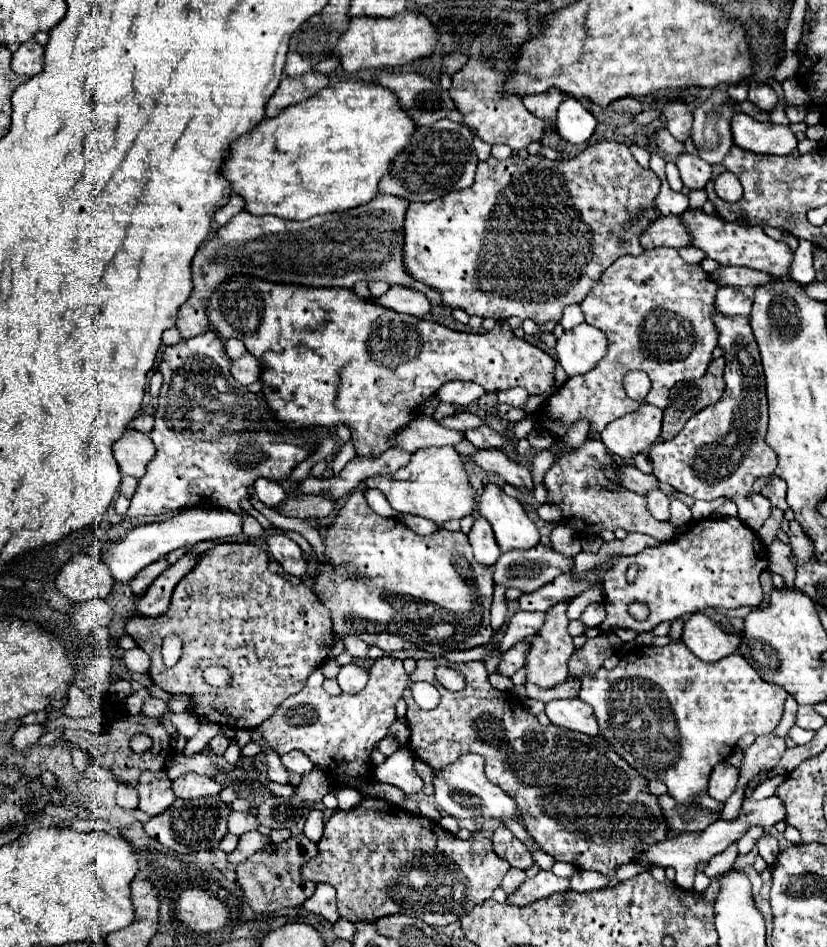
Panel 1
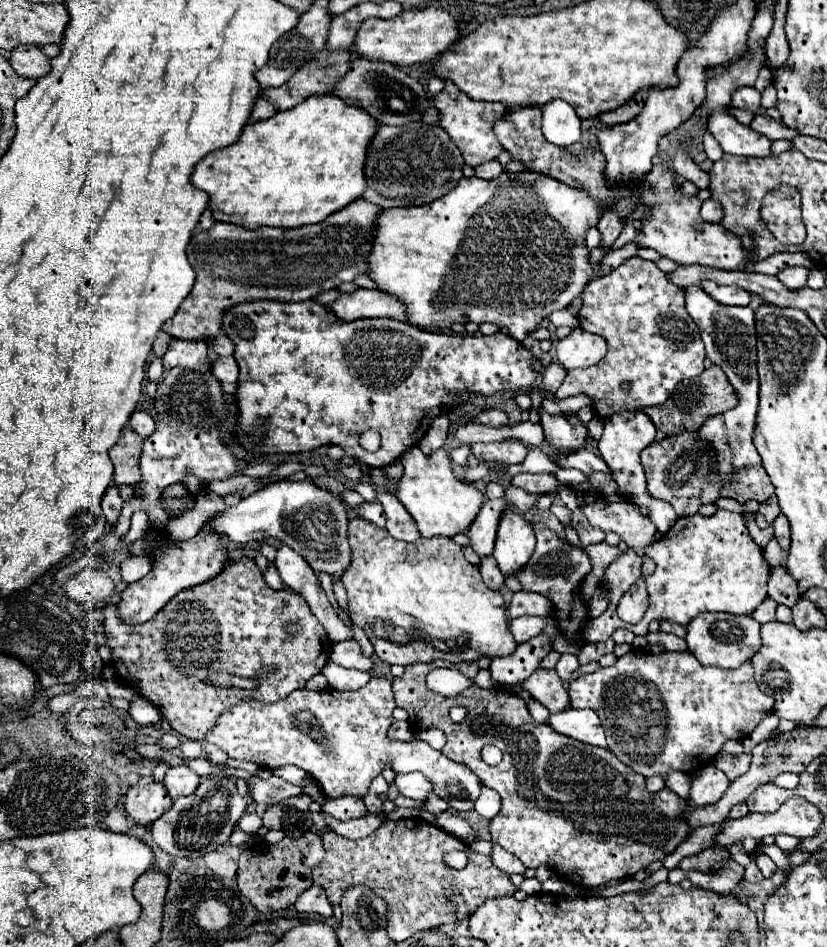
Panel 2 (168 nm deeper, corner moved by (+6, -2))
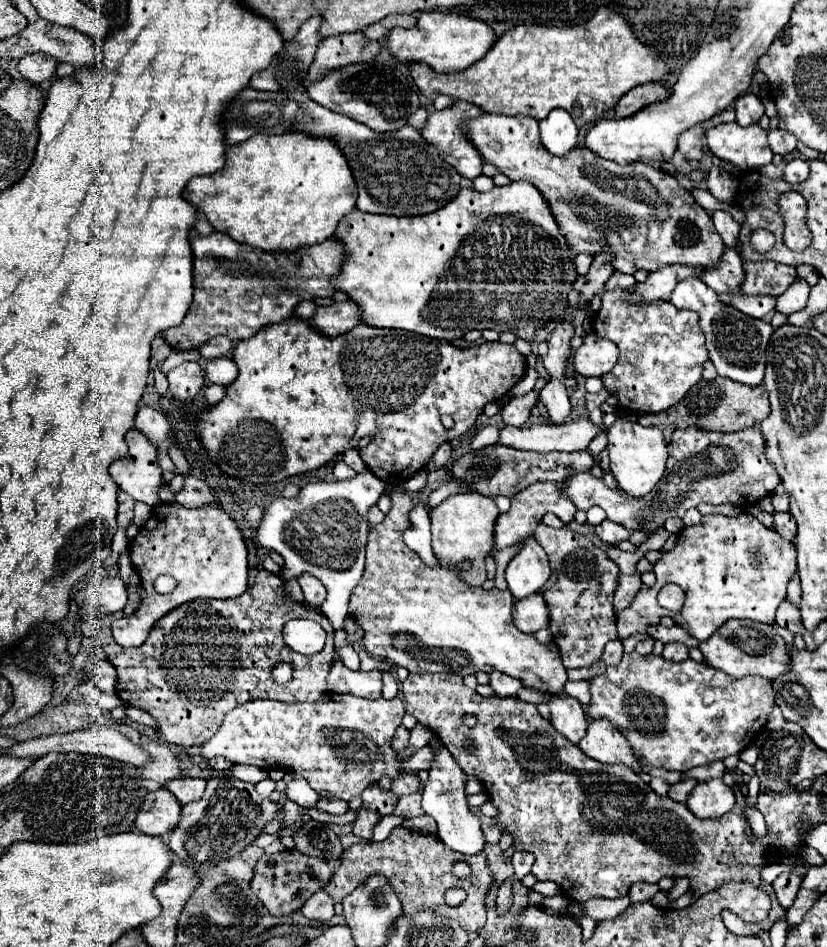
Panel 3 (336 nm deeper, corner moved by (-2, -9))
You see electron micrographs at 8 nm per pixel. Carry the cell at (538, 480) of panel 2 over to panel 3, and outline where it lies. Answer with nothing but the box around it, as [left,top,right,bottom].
[564,425,780,533]

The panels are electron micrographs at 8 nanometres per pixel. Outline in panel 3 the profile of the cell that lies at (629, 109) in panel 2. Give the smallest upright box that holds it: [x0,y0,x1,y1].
[614,83,670,119]

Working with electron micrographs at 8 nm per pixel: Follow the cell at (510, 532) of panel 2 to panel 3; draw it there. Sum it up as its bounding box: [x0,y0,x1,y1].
[506,537,552,599]

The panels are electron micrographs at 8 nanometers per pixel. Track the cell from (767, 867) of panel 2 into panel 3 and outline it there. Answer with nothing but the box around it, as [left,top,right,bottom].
[772,873,802,909]

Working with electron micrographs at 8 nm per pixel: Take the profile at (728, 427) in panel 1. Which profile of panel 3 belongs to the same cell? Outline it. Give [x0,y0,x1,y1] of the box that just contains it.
[668,277,772,387]

